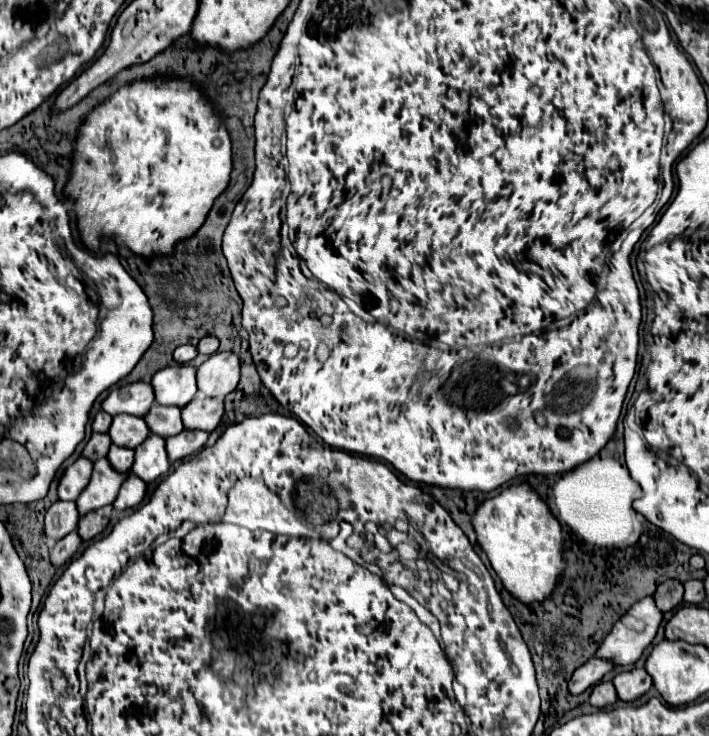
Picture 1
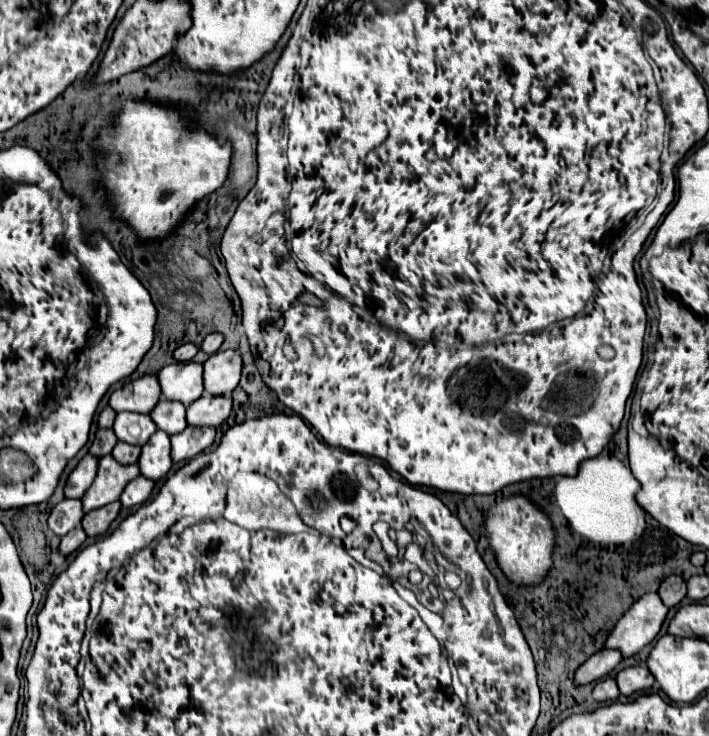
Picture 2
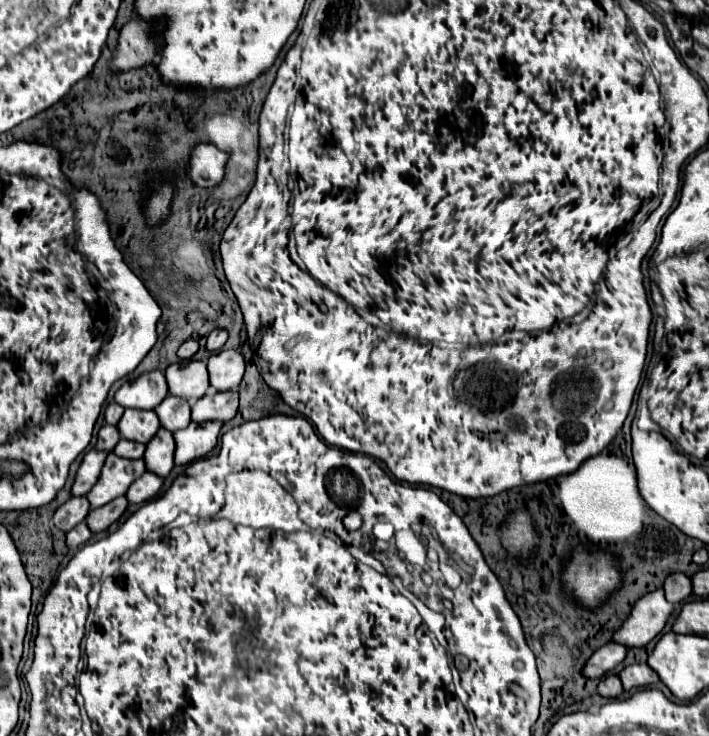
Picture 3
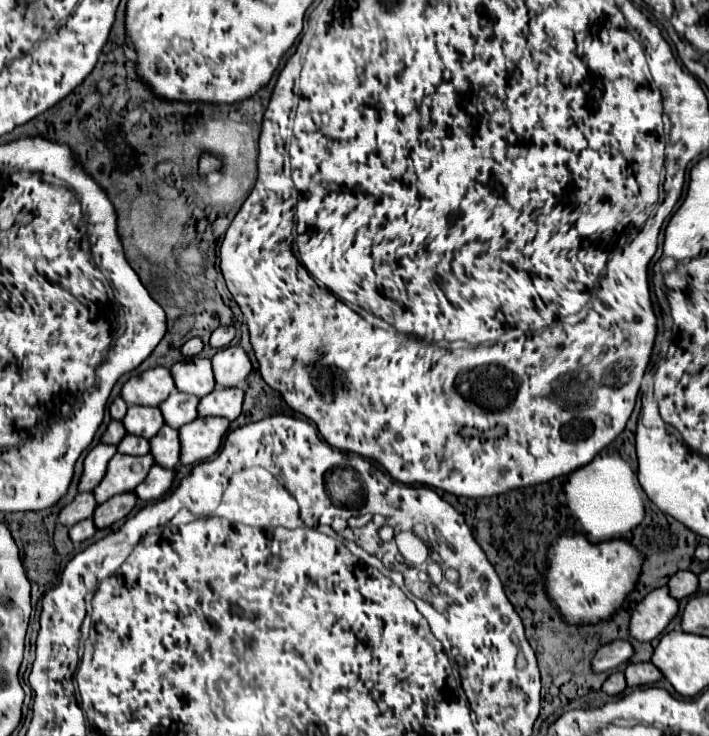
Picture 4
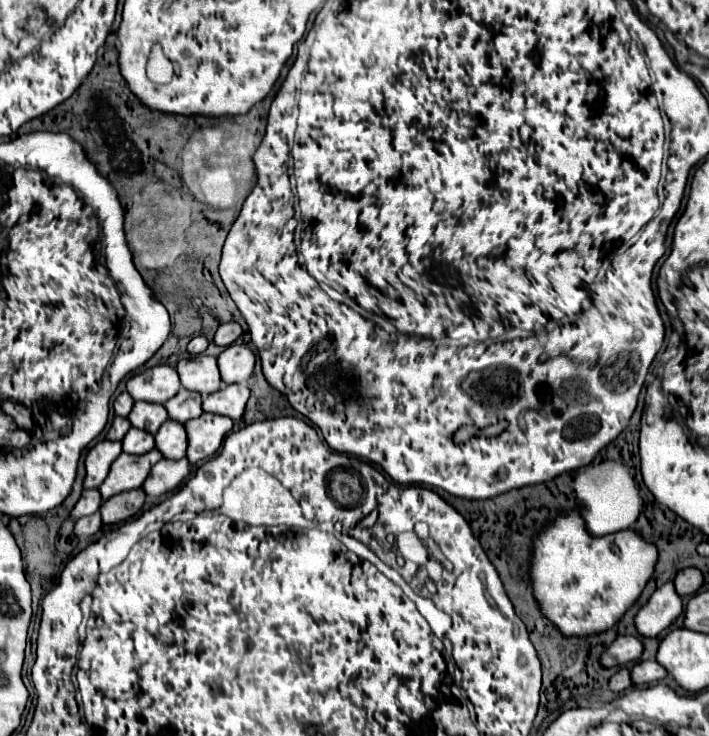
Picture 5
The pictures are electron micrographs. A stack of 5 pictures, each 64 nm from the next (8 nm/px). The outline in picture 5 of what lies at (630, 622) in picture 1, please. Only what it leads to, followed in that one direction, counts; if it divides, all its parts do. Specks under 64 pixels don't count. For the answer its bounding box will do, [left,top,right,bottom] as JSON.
[636,582,682,636]

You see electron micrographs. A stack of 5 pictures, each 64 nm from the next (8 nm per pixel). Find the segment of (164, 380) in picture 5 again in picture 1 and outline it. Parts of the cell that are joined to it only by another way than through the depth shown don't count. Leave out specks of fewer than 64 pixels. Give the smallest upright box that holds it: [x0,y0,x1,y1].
[102,382,154,416]

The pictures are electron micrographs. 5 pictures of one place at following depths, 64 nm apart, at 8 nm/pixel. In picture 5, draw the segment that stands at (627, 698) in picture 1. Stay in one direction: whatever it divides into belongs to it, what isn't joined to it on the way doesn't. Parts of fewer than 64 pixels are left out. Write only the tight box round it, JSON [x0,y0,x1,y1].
[632,660,668,684]

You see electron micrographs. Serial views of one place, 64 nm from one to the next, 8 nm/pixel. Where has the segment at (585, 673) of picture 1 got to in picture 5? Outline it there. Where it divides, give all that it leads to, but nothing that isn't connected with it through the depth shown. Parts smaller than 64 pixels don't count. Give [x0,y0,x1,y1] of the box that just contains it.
[600,636,644,668]

